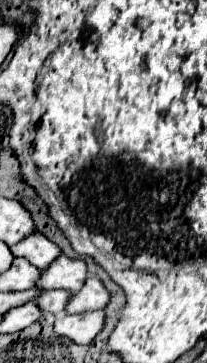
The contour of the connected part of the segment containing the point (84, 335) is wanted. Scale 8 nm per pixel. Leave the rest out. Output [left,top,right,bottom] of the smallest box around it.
[54,312,104,344]

